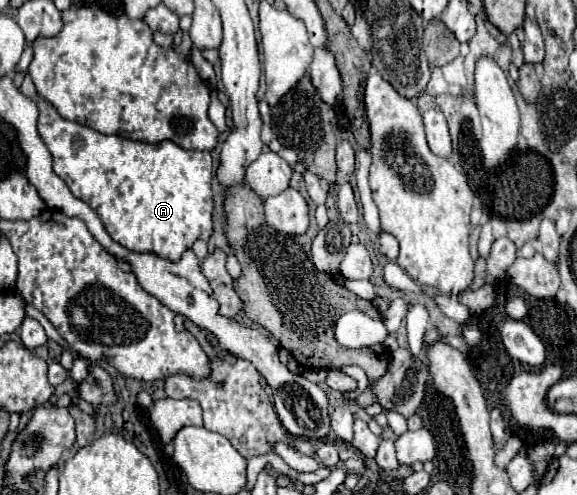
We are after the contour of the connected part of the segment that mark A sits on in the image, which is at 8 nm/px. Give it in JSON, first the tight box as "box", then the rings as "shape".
{"box":[20,76,212,260],"shape":[[[30,76],[24,78],[20,92],[26,98],[38,102],[38,132],[48,146],[54,158],[54,172],[68,184],[72,194],[84,200],[90,208],[94,208],[106,226],[108,234],[122,246],[134,252],[154,252],[168,260],[178,260],[186,248],[190,248],[198,238],[208,240],[212,236],[212,158],[210,152],[200,150],[184,150],[176,146],[172,140],[164,140],[158,144],[128,140],[122,136],[106,136],[90,126],[70,122],[62,118],[52,104],[36,92],[36,86]]]}

